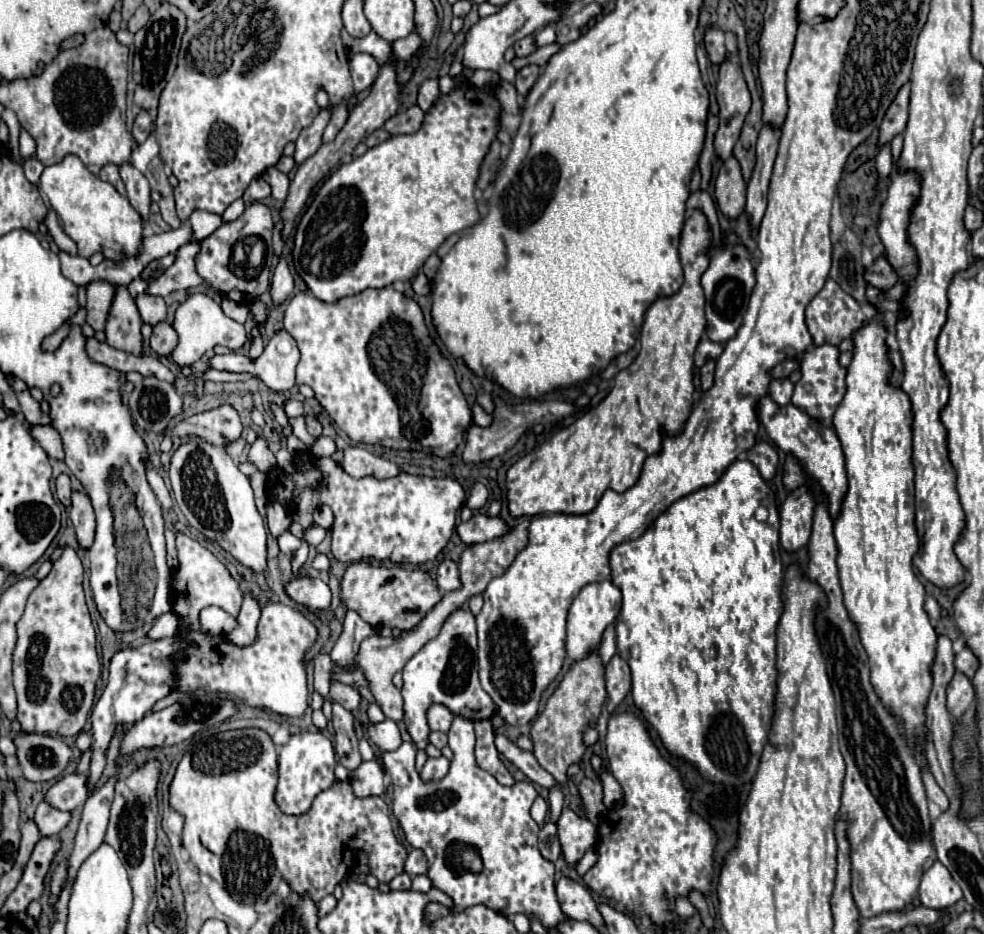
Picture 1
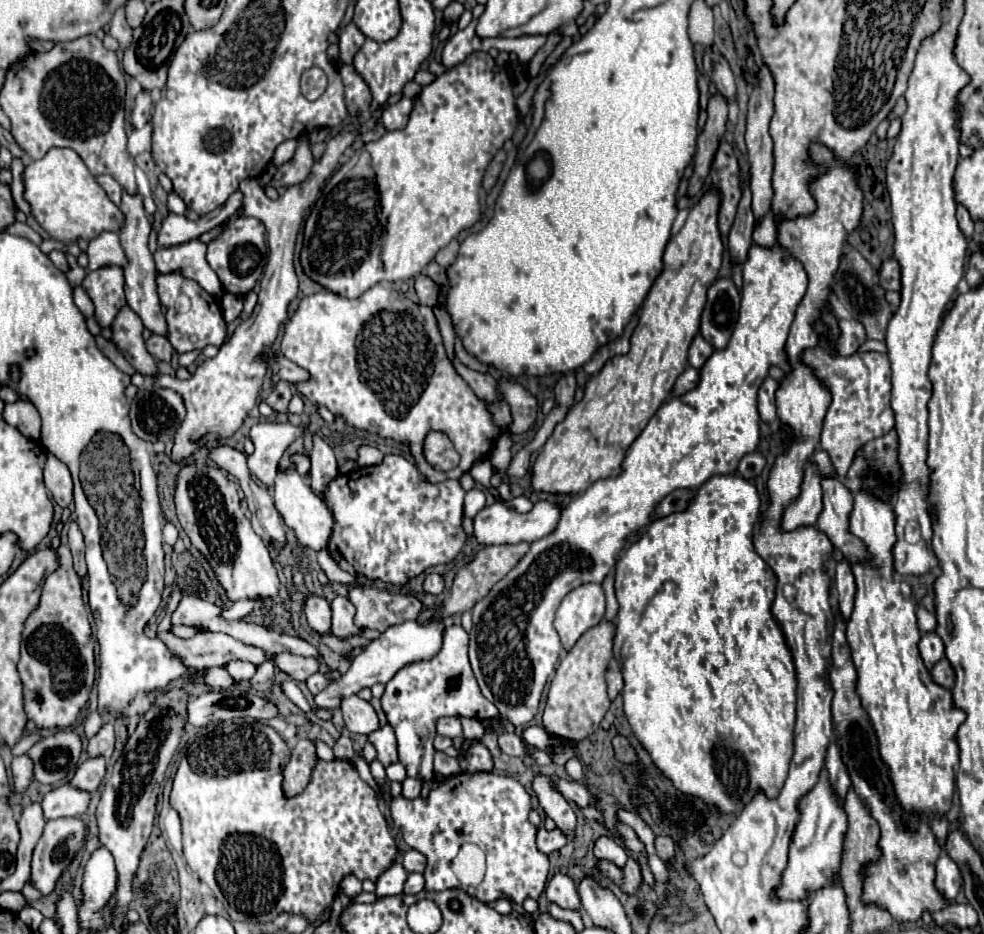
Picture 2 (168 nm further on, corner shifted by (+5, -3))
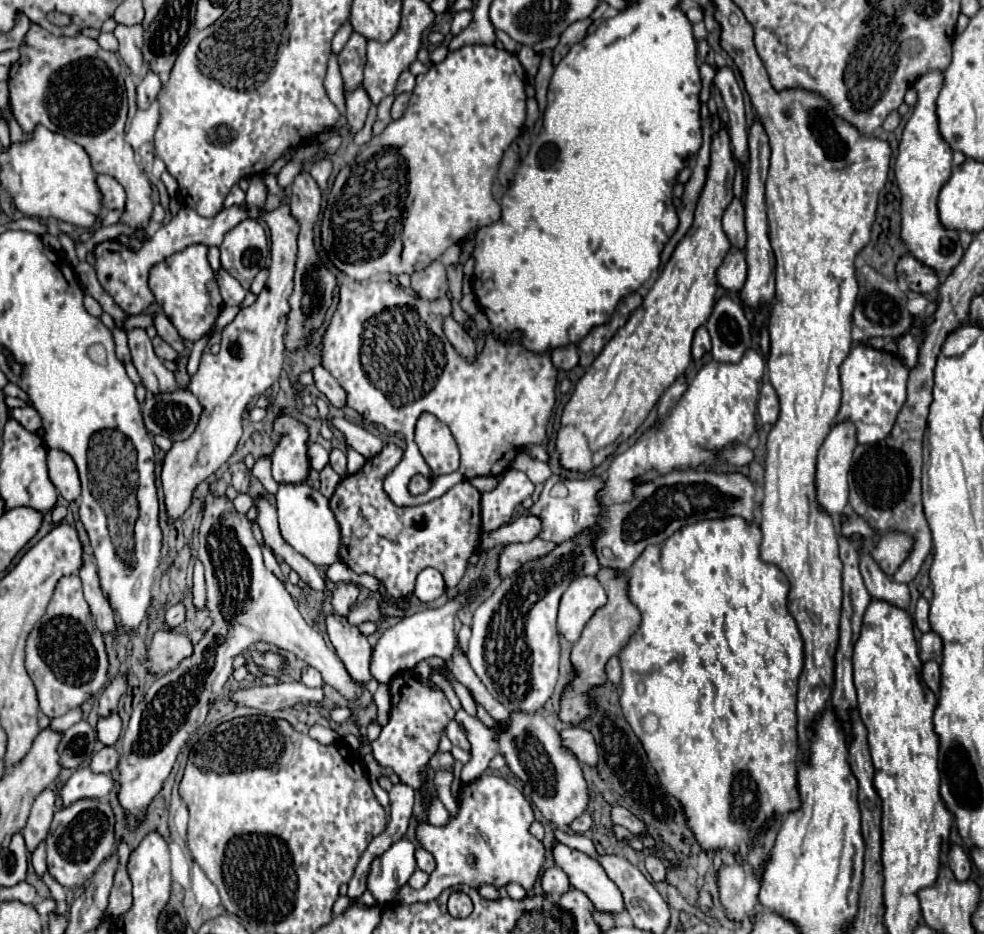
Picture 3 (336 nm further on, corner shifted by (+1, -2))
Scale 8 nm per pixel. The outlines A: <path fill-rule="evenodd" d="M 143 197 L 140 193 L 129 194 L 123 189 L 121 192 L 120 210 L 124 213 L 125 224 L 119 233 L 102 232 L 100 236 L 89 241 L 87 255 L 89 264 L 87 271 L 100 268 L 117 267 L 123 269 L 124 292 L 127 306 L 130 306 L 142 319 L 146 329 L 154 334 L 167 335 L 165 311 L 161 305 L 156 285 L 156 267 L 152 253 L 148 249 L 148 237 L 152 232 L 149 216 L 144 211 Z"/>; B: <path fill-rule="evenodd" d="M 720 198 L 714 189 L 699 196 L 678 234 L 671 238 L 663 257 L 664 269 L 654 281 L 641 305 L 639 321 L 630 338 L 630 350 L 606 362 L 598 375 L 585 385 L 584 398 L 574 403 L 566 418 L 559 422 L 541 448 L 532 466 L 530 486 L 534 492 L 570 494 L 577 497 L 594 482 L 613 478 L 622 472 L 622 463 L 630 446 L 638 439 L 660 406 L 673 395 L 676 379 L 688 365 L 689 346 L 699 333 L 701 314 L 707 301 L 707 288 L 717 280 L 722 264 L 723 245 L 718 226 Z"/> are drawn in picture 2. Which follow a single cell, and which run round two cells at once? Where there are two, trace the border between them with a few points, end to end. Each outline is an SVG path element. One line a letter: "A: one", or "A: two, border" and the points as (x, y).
A: two, border (119, 233), (119, 240), (127, 258), (127, 263), (123, 268)
B: one

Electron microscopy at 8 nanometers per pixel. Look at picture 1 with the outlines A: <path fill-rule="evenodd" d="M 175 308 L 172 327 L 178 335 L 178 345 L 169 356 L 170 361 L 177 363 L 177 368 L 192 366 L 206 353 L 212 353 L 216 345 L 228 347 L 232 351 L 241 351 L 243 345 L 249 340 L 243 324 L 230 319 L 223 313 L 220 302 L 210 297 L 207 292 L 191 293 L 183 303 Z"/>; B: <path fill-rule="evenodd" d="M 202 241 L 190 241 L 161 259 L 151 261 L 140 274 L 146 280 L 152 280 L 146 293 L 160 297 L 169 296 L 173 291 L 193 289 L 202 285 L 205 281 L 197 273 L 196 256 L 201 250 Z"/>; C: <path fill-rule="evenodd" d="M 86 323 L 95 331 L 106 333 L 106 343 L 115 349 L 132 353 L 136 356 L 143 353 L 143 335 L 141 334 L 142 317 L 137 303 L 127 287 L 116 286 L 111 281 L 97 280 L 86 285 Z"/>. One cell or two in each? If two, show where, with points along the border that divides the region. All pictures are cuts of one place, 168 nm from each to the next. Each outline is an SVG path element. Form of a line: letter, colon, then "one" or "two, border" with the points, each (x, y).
A: one
B: two, border (175, 254), (171, 264), (152, 280)
C: two, border (118, 286), (108, 311), (104, 330)

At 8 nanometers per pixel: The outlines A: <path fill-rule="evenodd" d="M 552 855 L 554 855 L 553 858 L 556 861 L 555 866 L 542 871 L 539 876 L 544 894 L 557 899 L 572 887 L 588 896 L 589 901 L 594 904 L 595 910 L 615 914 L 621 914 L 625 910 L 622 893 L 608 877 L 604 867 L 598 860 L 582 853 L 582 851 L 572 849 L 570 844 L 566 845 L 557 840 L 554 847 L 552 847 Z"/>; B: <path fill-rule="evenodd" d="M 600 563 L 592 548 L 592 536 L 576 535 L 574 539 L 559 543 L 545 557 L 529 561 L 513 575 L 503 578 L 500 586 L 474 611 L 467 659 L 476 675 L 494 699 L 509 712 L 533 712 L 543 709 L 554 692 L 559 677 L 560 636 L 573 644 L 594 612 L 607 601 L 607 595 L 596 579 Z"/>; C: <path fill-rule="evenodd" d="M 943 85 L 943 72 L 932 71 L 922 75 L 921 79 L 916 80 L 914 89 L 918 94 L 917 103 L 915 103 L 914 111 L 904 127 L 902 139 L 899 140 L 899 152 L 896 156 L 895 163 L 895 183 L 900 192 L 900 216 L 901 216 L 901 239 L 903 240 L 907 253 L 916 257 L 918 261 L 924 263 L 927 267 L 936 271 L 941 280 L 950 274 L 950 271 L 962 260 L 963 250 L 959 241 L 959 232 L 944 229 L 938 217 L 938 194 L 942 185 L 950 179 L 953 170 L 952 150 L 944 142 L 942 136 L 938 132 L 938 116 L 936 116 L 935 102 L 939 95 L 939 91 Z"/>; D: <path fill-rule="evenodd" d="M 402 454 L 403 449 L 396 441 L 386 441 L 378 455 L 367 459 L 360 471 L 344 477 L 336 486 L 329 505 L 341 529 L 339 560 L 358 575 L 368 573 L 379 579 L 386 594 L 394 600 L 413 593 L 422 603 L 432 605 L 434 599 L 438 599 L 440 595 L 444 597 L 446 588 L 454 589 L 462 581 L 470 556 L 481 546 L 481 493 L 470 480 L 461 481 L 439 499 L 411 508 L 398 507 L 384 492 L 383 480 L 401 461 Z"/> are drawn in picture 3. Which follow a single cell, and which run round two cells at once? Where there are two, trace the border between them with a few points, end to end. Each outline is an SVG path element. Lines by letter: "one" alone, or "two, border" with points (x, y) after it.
A: two, border (555, 866), (567, 876), (571, 886)
B: two, border (594, 576), (577, 575), (563, 591), (559, 598), (556, 613), (556, 628), (560, 635)
C: one
D: two, border (446, 587), (441, 575), (432, 566), (427, 566), (416, 576), (413, 592)

